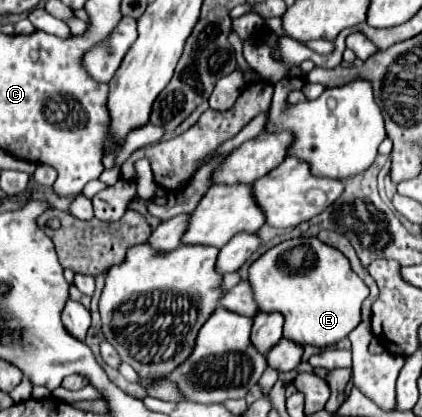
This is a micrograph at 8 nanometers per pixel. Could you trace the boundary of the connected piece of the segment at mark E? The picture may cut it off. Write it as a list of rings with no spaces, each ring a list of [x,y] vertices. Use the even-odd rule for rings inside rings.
[[[295,238],[273,246],[249,266],[249,282],[261,310],[279,310],[285,316],[285,338],[317,348],[349,336],[361,322],[361,304],[369,296],[369,288],[351,270],[349,260],[319,238]]]

